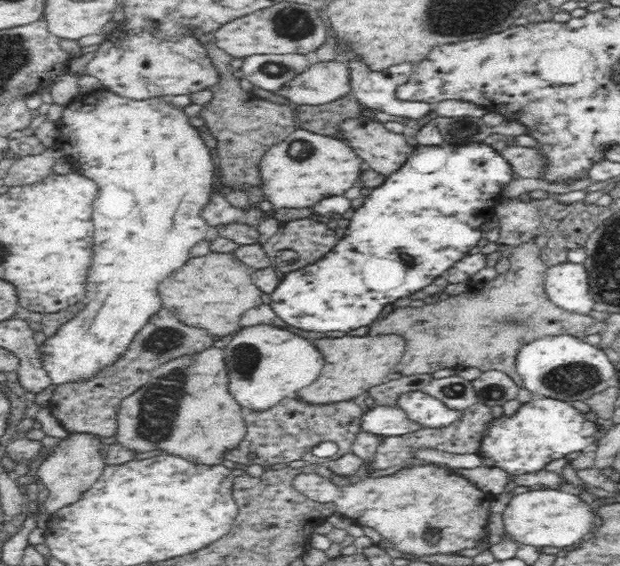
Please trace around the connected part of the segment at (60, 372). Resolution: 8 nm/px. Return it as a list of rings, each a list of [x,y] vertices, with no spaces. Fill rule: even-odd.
[[[109,89],[98,93],[97,97],[95,104],[81,105],[77,109],[67,106],[57,121],[58,138],[63,143],[59,154],[71,155],[78,163],[78,173],[93,179],[101,195],[93,203],[95,253],[87,283],[89,303],[41,346],[44,369],[55,385],[89,380],[121,357],[137,331],[141,331],[153,313],[163,308],[161,299],[155,299],[159,281],[183,267],[197,243],[213,236],[198,214],[209,201],[216,166],[211,148],[205,145],[197,127],[189,125],[191,117],[187,119],[182,108],[175,109],[167,97],[134,100]]]

